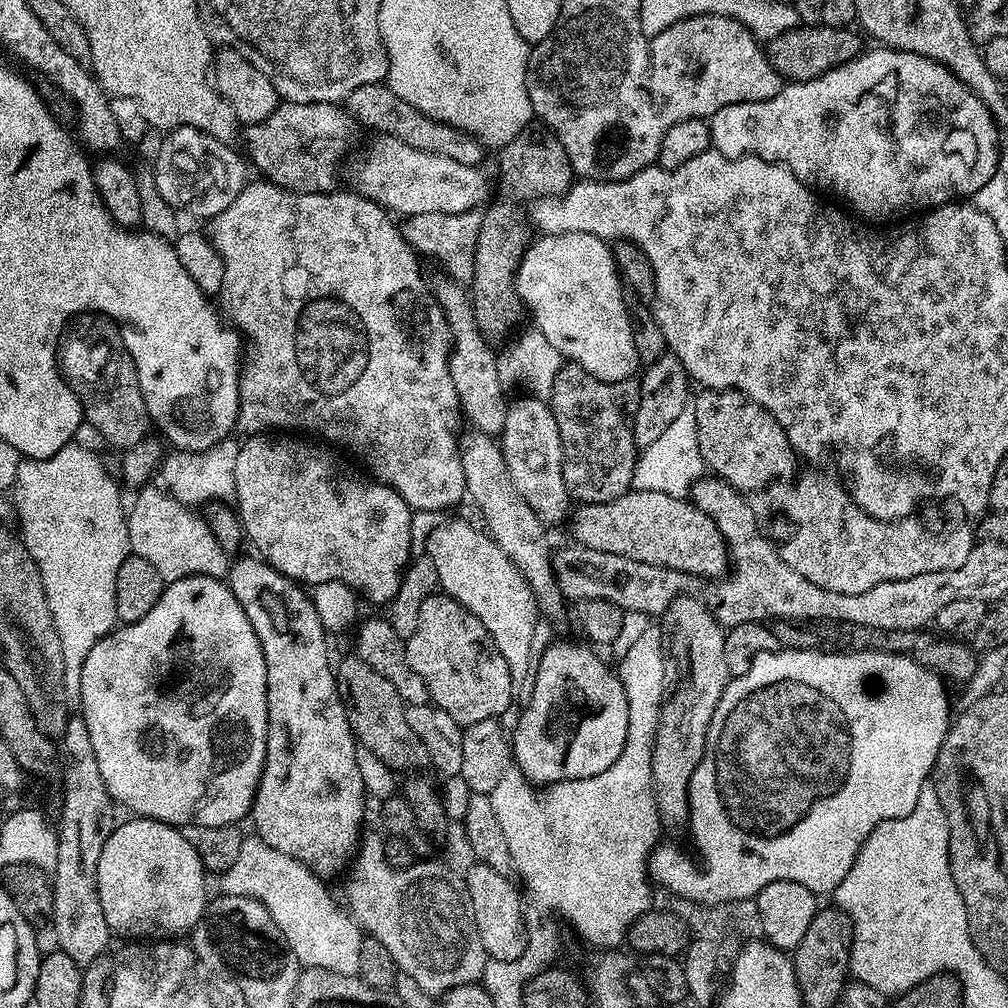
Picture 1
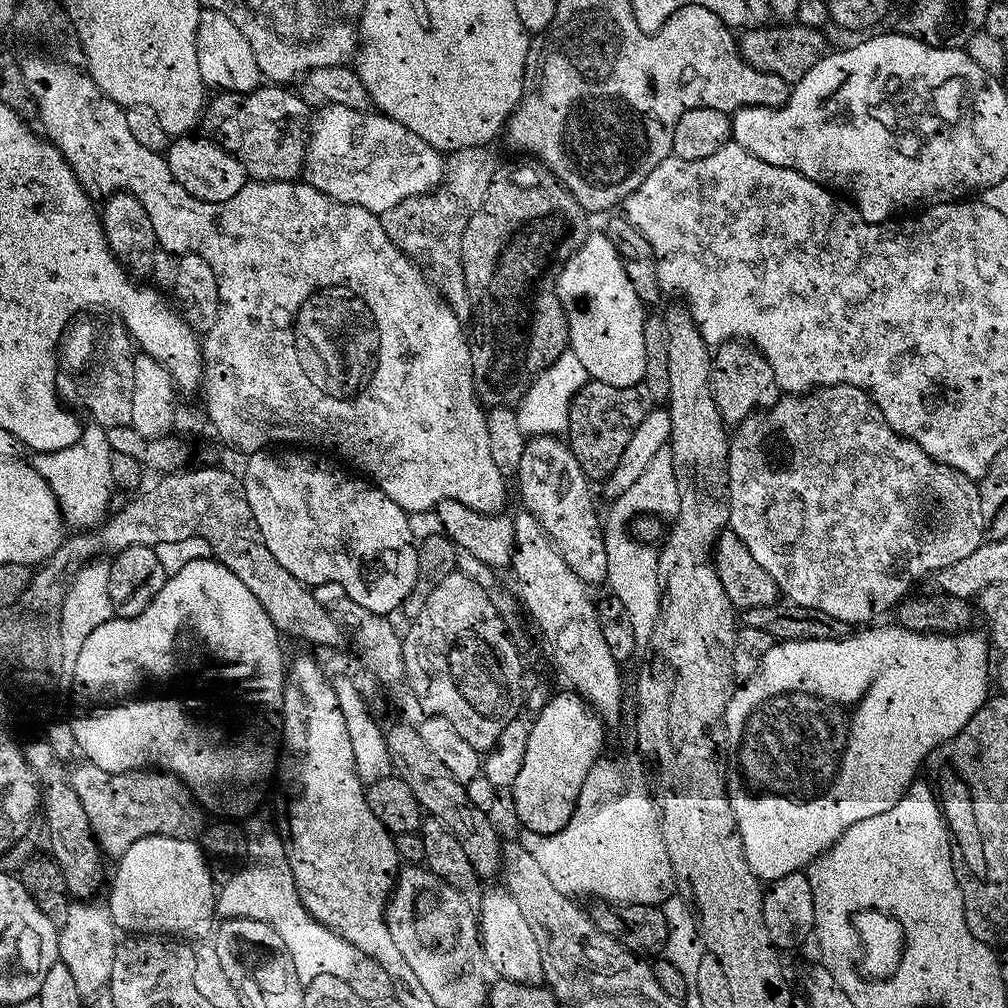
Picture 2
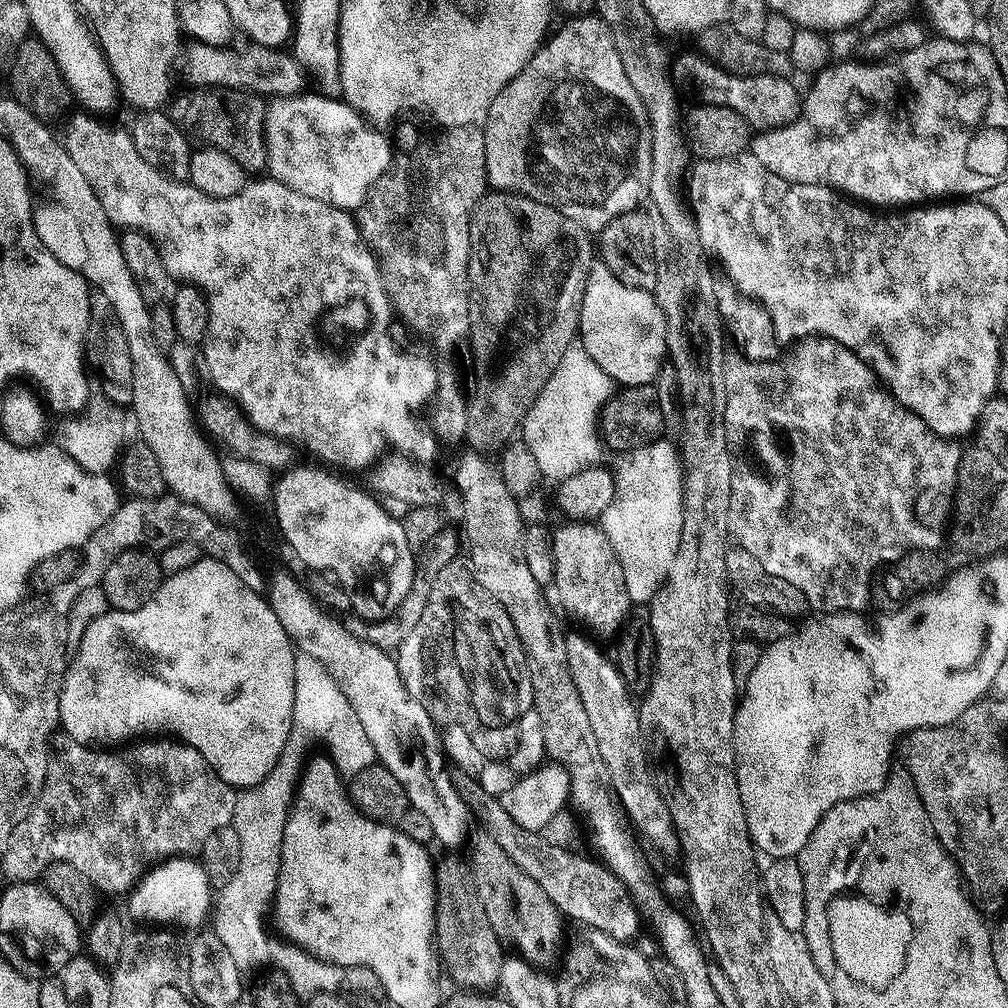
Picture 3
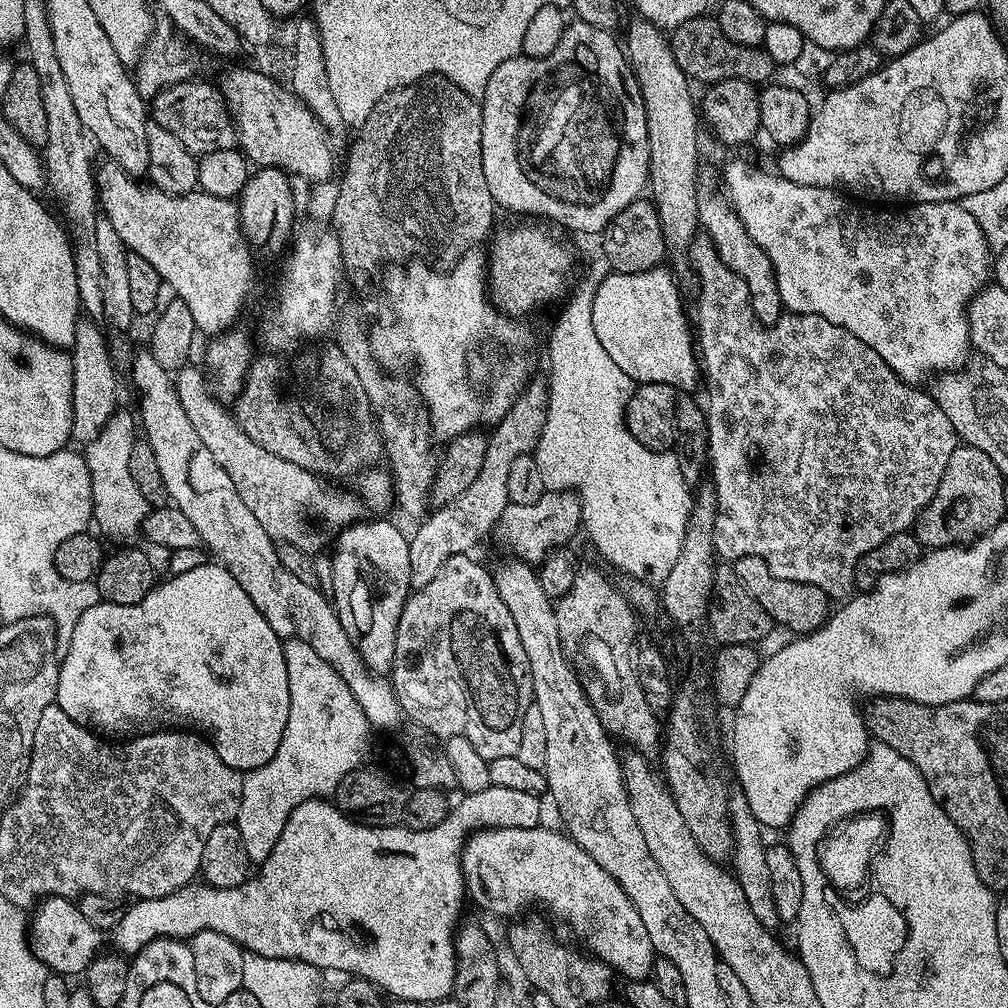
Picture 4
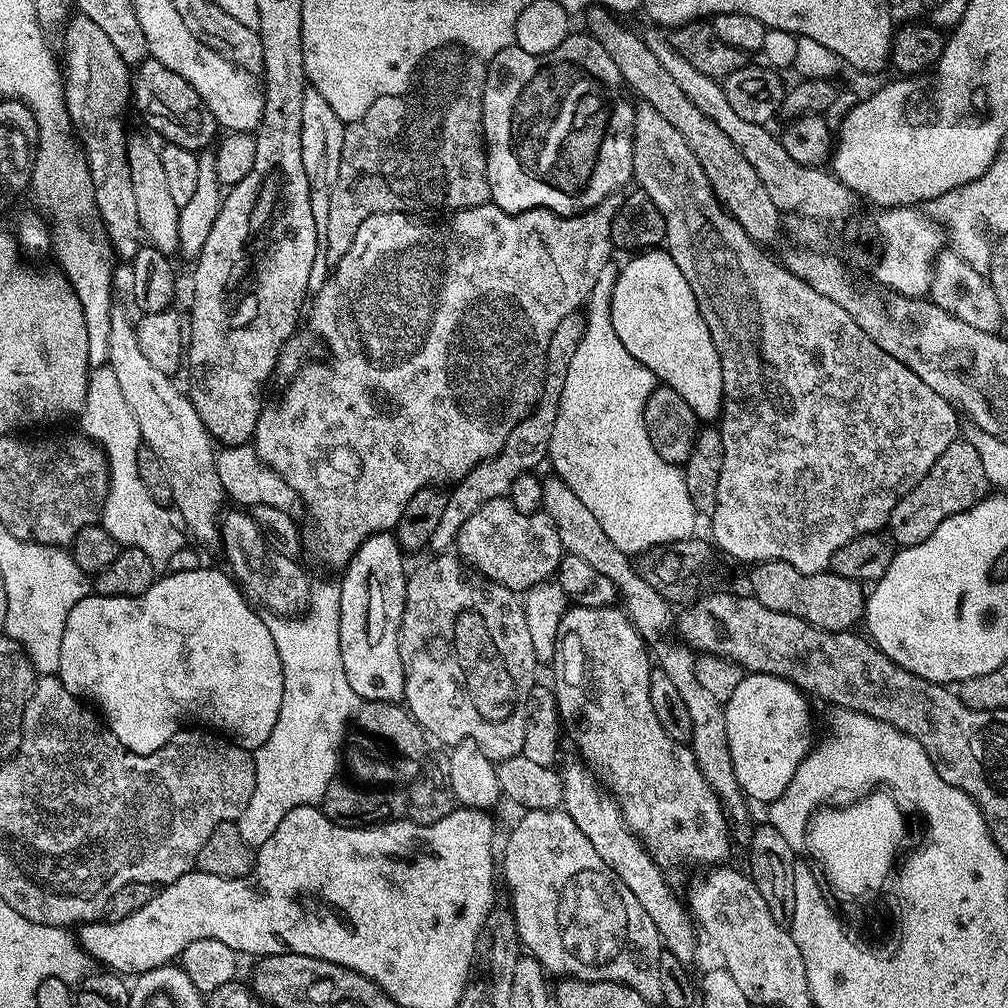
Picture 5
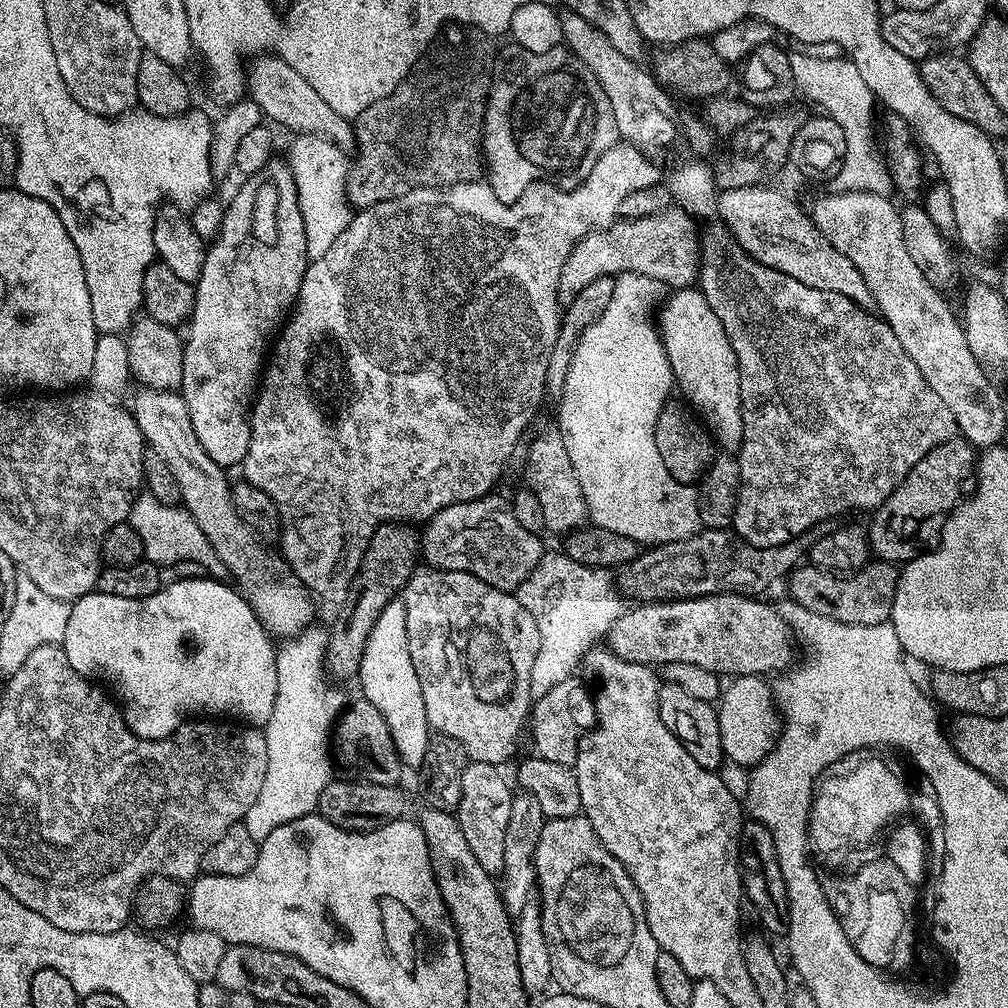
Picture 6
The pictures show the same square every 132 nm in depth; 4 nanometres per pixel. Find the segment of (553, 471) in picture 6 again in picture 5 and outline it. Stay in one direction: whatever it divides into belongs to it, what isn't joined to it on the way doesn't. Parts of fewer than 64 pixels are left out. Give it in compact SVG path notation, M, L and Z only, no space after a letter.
M559 478L551 479L544 480L542 510L551 518L554 526L558 526L558 538L565 553L578 555L583 561L590 562L590 566L610 578L617 588L619 599L625 604L623 607L628 613L628 619L632 621L641 638L650 645L655 663L666 674L666 678L674 682L678 694L682 697L682 703L686 706L686 714L690 714L692 723L690 747L698 762L698 770L702 770L702 778L706 778L706 782L720 799L725 813L733 821L746 819L749 805L746 803L744 792L738 786L738 778L734 778L734 762L730 758L730 746L726 738L726 718L721 701L716 700L714 694L710 694L710 690L706 690L698 682L697 675L694 674L696 656L693 649L675 639L660 640L664 636L664 631L673 623L673 609L668 601L662 598L662 594L658 594L658 590L650 586L650 582L640 577L633 557L627 552L620 552L618 546L614 546L614 542L606 538L602 526L598 526L598 518L590 514L590 510L580 501L578 494L574 494L574 490L570 490L570 486L566 486Z

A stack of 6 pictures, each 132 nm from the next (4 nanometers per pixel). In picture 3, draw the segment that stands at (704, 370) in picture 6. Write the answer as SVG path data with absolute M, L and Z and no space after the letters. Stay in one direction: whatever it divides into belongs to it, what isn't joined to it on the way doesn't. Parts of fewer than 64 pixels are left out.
M603 262L593 263L588 275L586 294L582 298L578 340L590 354L590 358L602 368L613 382L620 386L653 383L660 365L665 363L668 351L666 320L655 295L652 292L643 292L634 290L630 286L622 286L622 282L618 282L618 278L614 278L614 274Z

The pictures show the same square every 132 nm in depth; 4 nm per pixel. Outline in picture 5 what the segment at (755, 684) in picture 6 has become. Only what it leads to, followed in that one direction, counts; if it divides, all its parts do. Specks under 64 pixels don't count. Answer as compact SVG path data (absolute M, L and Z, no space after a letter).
M761 672L744 675L734 694L730 694L730 698L723 701L726 738L730 746L730 758L734 762L734 778L738 778L738 786L749 801L757 800L761 806L767 806L777 800L782 790L790 786L790 778L794 778L798 766L812 751L812 712L808 709L807 702L809 703L805 693L788 680Z

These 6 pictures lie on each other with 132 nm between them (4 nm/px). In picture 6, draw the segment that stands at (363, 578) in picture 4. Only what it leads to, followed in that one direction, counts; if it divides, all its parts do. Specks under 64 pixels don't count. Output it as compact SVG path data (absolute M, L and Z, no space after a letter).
M397 598L389 602L378 614L378 618L372 624L372 629L364 639L364 649L360 659L360 671L358 681L363 699L378 706L382 718L386 718L386 726L390 726L390 738L394 738L394 746L400 755L401 765L418 766L426 754L426 746L430 739L430 729L426 718L426 702L422 702L422 686L418 682L418 674L414 670L414 662L410 658L408 639L406 638L406 606L403 599Z

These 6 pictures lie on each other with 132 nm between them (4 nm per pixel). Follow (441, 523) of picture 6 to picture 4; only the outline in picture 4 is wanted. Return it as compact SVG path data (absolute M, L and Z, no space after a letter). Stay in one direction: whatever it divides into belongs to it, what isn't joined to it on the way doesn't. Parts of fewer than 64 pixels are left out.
M545 490L542 498L538 498L538 502L530 502L529 504L514 504L509 502L506 510L502 510L500 520L496 523L494 532L495 535L500 535L501 542L512 551L509 553L515 559L521 560L523 564L539 566L546 559L549 552L565 547L569 543L567 540L576 531L579 533L581 528L579 496L571 490Z

